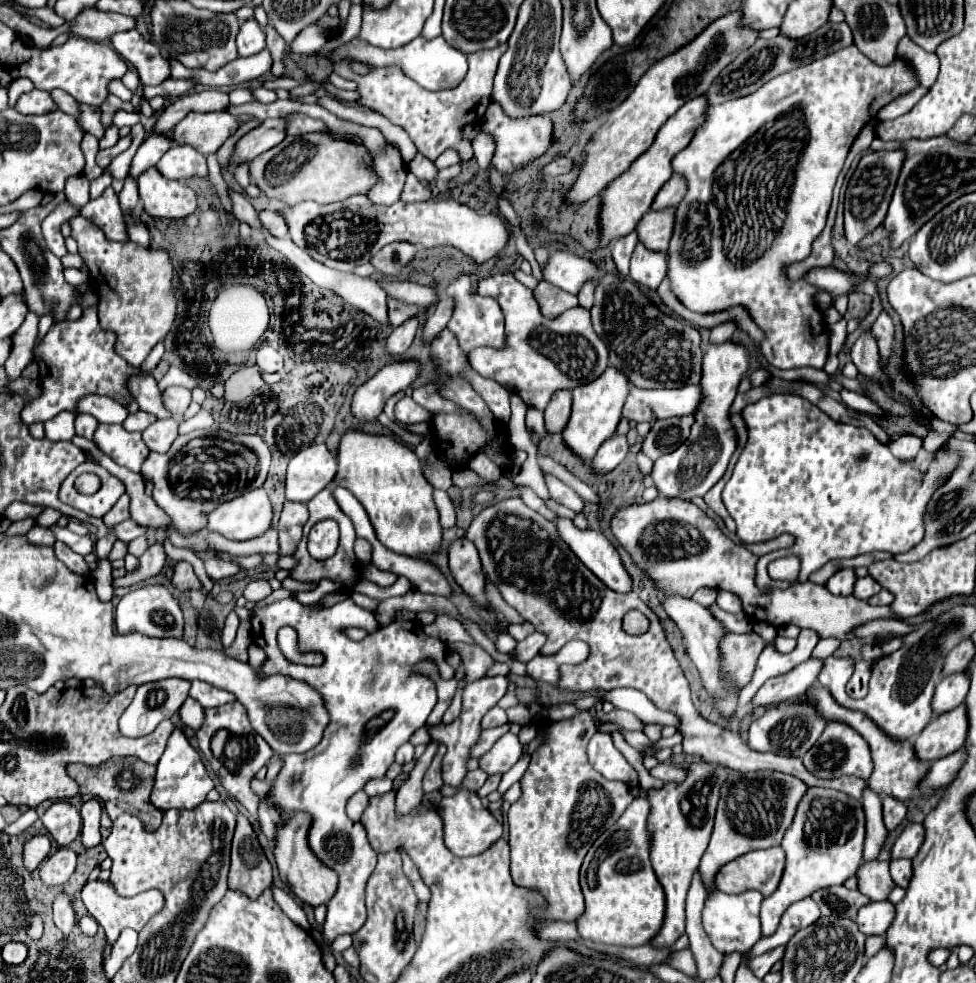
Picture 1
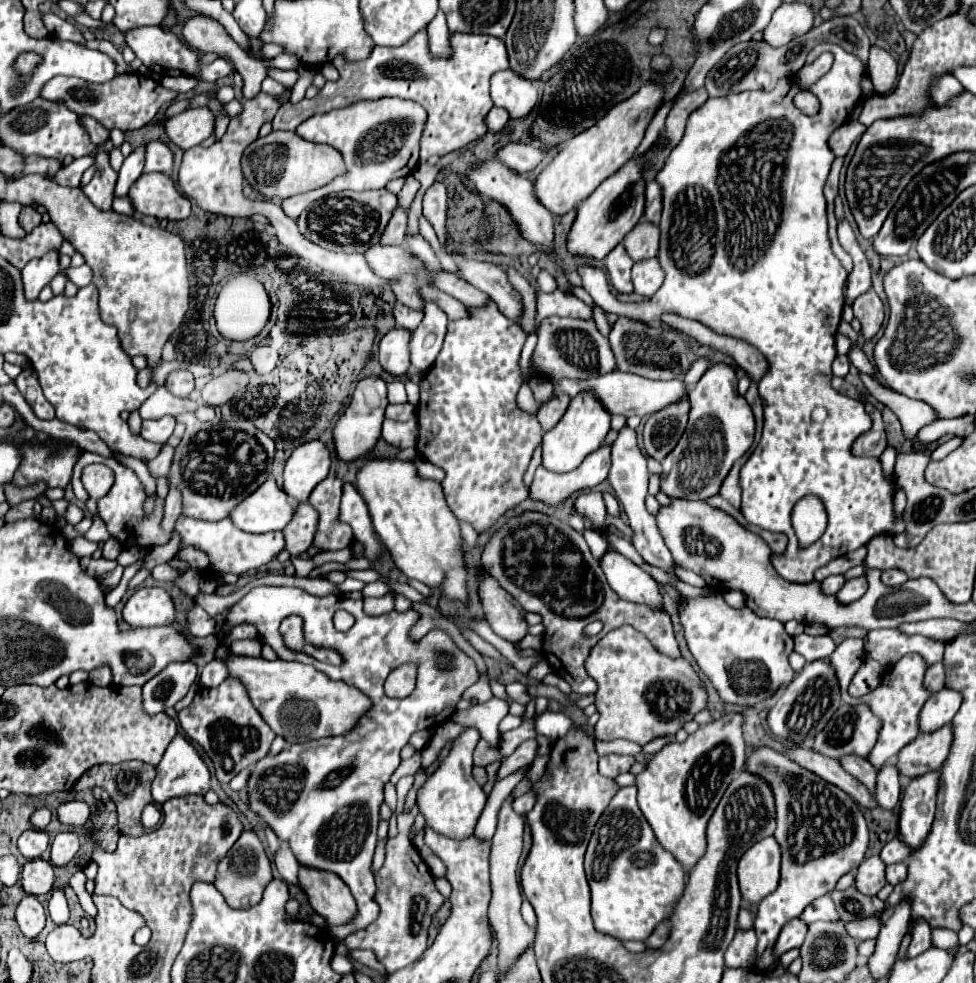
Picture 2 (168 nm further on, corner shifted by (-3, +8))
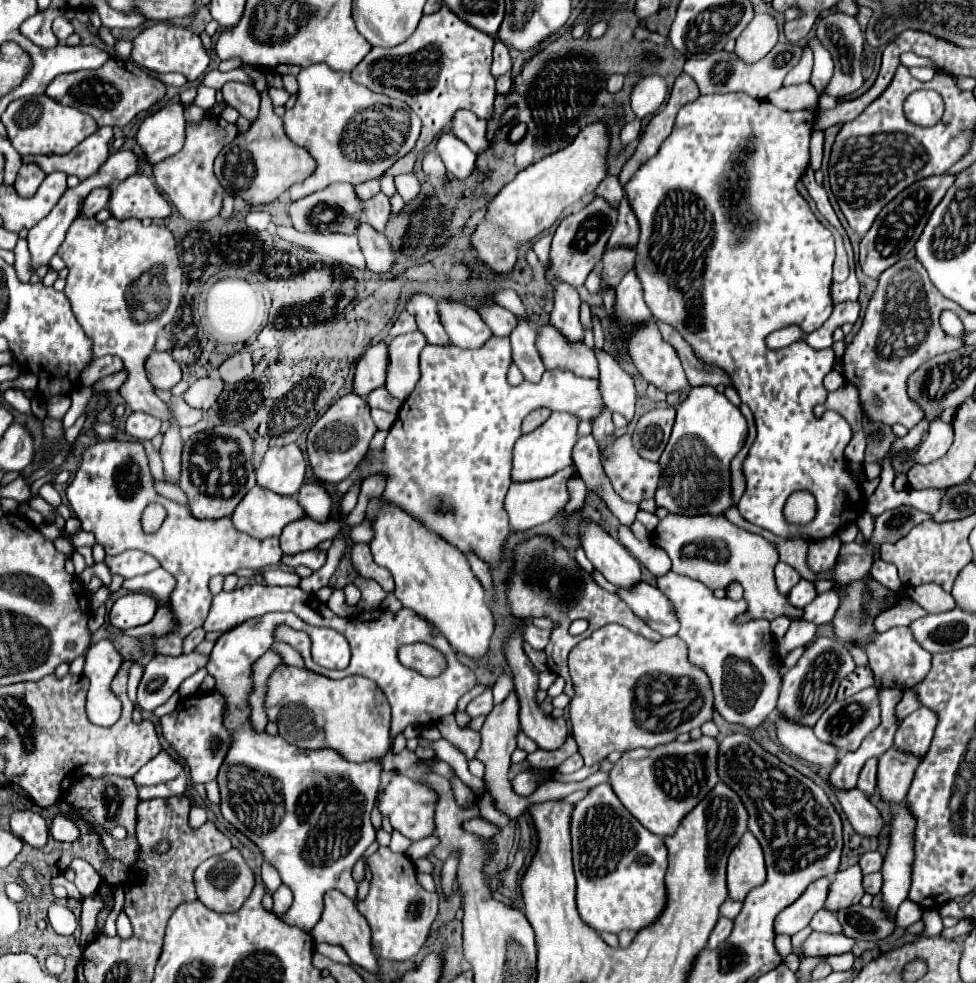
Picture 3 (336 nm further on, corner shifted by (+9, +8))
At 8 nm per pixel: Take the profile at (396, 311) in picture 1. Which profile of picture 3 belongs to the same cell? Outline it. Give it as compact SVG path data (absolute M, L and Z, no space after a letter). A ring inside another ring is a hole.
M402 311L402 313L398 315L398 319L394 321L394 325L392 325L392 329L390 329L390 335L392 335L392 337L396 337L396 335L410 333L410 331L416 331L416 329L418 329L418 327L416 327L414 317L412 317L410 313Z

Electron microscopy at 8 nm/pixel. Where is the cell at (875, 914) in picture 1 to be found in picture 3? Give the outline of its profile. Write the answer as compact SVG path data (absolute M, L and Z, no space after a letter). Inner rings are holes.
M812 933L804 943L804 955L838 955L848 953L854 947L854 939L846 935L824 935Z

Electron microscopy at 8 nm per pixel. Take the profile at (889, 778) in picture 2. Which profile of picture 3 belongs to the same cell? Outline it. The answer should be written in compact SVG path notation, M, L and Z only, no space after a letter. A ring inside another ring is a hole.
M868 759L864 769L860 771L858 789L862 789L866 795L876 793L876 765L878 765L878 759Z

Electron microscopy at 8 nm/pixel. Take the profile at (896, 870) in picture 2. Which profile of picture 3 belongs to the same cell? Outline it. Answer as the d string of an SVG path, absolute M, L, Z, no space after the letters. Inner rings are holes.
M870 873L864 877L864 889L866 893L872 893L872 895L878 895L880 889L882 889L882 873Z

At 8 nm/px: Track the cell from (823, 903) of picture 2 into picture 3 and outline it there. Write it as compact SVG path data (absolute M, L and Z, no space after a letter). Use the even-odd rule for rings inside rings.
M824 907L812 917L810 927L812 927L814 931L822 931L822 933L840 933L840 931L842 931L836 915L834 915L832 911L824 909Z

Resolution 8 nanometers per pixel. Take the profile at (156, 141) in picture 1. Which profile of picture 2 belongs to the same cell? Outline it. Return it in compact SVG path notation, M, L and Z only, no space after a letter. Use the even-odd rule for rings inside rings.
M144 145L136 147L122 163L122 169L118 173L118 183L114 187L114 197L124 197L128 195L128 189L132 187L132 183L142 175L142 167L144 167Z

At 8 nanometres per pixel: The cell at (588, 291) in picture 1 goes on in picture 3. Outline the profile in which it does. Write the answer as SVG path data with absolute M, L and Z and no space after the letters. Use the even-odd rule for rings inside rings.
M594 347L594 353L600 363L600 391L606 407L610 411L622 413L630 421L636 403L636 385L632 375L622 369L622 365L612 353L606 353L598 347Z

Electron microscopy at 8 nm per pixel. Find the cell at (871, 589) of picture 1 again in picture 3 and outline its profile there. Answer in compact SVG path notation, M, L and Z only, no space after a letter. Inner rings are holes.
M834 589L820 593L808 607L804 607L804 619L812 621L816 625L828 623L828 621L832 621L834 613L838 611L838 605L840 605L840 595L836 595Z

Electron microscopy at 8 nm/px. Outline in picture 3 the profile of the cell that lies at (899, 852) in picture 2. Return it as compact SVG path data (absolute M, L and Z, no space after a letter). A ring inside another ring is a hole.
M872 849L872 851L864 853L862 859L860 859L860 867L862 867L862 873L864 875L880 871L880 867L882 867L882 855L880 855L880 851Z

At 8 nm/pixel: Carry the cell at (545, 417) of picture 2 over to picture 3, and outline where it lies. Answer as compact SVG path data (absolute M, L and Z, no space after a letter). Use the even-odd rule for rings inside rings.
M542 407L542 409L536 409L536 411L532 411L526 419L524 419L524 423L522 423L522 431L524 433L530 433L530 431L534 431L536 427L540 427L548 417L550 417L550 413L552 411L548 411L546 407Z

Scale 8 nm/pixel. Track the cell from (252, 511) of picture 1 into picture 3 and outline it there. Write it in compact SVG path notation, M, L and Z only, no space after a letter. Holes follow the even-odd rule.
M254 485L232 513L232 523L238 531L248 533L256 539L278 537L284 525L302 519L304 509L296 497L276 495L260 485Z

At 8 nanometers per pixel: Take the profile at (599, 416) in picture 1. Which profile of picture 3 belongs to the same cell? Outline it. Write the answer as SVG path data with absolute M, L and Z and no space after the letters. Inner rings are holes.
M552 413L544 425L534 429L514 445L514 461L512 461L512 481L534 481L554 475L556 471L572 465L572 449L578 441L578 423L576 415L566 413Z

